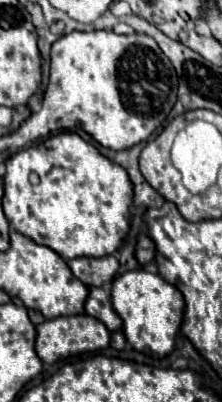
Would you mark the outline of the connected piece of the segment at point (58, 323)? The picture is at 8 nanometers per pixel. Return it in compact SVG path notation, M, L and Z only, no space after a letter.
M70 315L70 317L56 317L38 325L36 335L36 353L44 363L56 363L58 359L74 357L80 353L102 351L110 347L110 331L102 321L96 321L88 315Z

